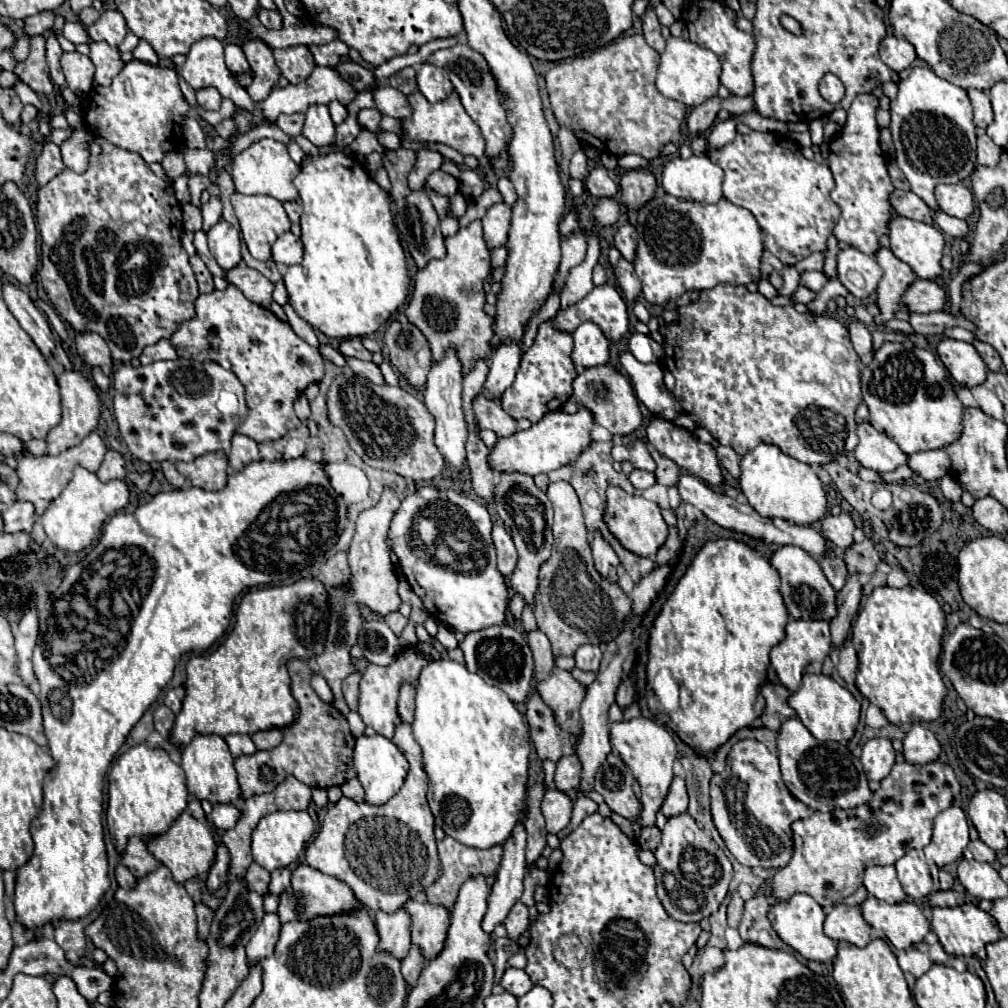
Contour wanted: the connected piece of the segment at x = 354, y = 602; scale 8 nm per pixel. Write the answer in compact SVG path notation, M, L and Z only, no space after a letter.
M384 490L384 496L382 500L370 508L370 510L364 510L360 516L358 516L358 522L356 522L356 534L354 534L354 540L352 540L352 546L348 550L348 562L350 562L350 570L352 570L352 582L350 582L350 588L330 588L328 594L330 594L330 604L332 604L332 618L330 618L330 628L328 628L328 638L326 638L326 648L320 656L316 656L316 662L318 662L318 674L322 674L334 694L334 702L332 706L336 706L336 710L340 710L340 714L348 714L348 706L344 702L344 696L340 694L340 684L342 680L358 670L358 672L364 672L366 670L366 660L360 660L360 662L352 662L350 660L350 648L356 644L356 636L360 632L360 626L362 626L362 620L360 620L360 614L358 614L358 608L360 606L368 606L370 610L378 612L380 616L384 614L390 614L394 610L400 608L402 600L398 596L398 578L394 574L394 566L390 562L390 550L386 546L386 536L388 536L388 528L390 528L390 522L396 514L400 506L400 498L394 490Z

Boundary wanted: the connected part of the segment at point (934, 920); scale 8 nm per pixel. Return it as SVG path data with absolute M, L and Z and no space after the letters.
M968 902L964 906L956 906L956 908L940 908L940 906L932 908L930 926L932 926L934 934L938 936L940 944L944 946L946 954L954 954L954 956L974 956L986 944L1002 938L998 922L988 912L974 906L972 902Z

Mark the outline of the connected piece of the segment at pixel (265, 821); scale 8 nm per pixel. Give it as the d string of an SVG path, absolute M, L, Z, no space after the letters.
M294 810L272 812L264 816L254 828L254 834L252 834L254 862L270 872L276 868L292 866L298 860L300 852L306 848L306 844L312 840L312 836L314 836L314 822L308 816L308 812L294 812Z

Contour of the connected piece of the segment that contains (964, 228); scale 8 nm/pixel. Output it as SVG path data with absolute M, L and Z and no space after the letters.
M936 210L934 222L944 234L950 234L954 238L966 238L968 236L968 224L960 218L952 218L952 216L944 214L942 210Z

